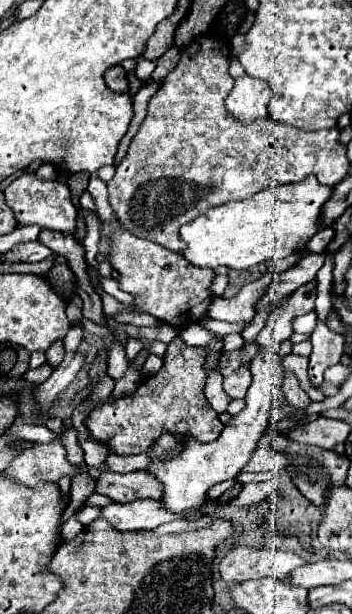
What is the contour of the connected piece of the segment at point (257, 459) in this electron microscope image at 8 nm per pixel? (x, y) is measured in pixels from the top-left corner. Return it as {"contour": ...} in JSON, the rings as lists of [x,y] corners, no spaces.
{"contour":[[[269,433],[269,435],[263,435],[255,447],[255,453],[251,455],[247,467],[243,467],[243,471],[255,471],[255,473],[261,473],[261,471],[279,471],[279,469],[285,469],[285,463],[289,463],[289,459],[285,459],[285,455],[277,455],[275,451],[269,449],[269,441],[279,435],[279,433]]]}

